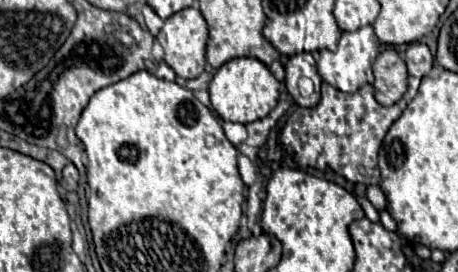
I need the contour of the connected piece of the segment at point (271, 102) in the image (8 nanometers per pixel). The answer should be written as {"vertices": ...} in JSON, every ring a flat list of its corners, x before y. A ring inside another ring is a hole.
{"vertices":[[234,58,220,66,210,82,210,102,222,120,250,124,264,118,278,102,280,84,274,74,256,58]]}

